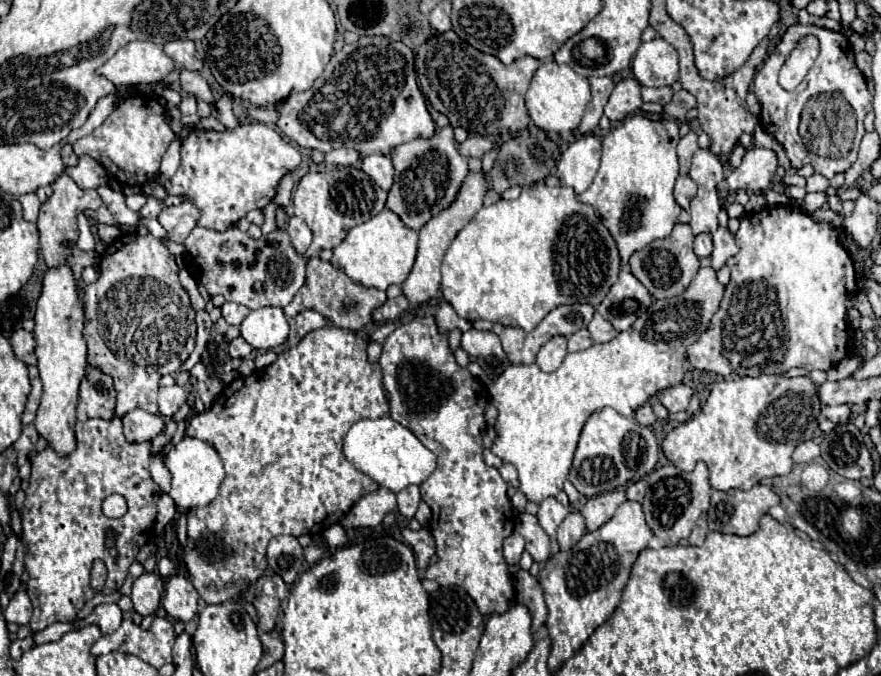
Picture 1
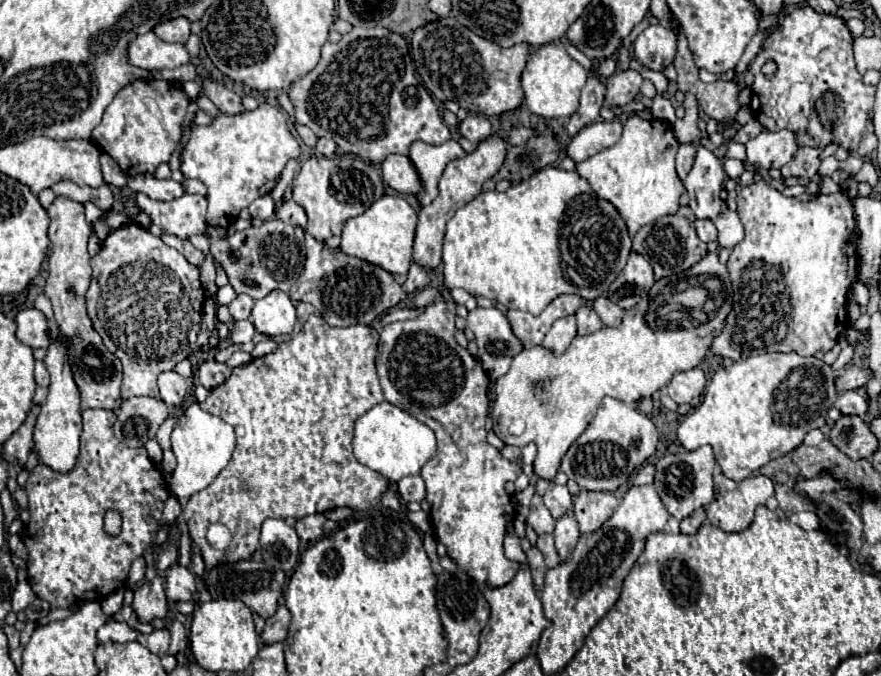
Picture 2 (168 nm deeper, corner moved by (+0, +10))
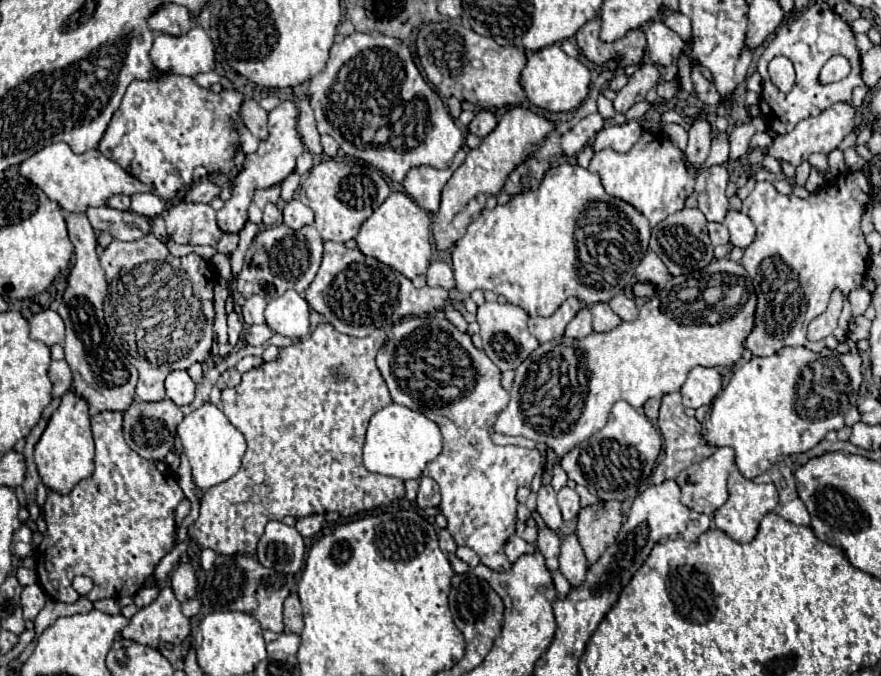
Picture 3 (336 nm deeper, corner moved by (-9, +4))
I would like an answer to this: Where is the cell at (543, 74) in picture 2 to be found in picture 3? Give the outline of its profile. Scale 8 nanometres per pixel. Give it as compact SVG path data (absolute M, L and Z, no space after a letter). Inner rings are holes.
M550 45L550 47L544 47L540 51L534 51L528 57L526 67L522 69L522 75L520 75L520 83L524 87L528 101L534 103L536 107L548 109L552 113L572 111L588 95L590 71L582 61L566 55L558 45Z

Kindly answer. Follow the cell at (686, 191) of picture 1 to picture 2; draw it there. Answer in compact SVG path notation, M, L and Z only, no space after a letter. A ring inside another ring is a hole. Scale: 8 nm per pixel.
M681 145L679 151L677 151L677 175L679 179L685 179L691 165L693 165L693 159L695 159L695 145Z

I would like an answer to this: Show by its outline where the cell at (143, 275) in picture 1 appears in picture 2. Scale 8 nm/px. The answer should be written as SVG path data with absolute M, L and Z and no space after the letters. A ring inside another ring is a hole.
M125 223L115 229L101 245L101 251L91 257L93 279L87 289L87 313L93 321L93 329L101 335L103 345L123 363L123 387L121 397L129 399L135 395L159 397L157 375L171 371L179 361L187 359L191 347L195 345L201 307L205 301L205 291L199 281L199 269L191 265L177 249L167 247L159 237L151 235L137 223Z

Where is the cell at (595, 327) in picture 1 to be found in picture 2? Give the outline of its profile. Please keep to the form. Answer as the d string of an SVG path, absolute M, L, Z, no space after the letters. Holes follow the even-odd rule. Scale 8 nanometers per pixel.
M597 297L593 301L593 311L601 317L601 321L603 321L605 327L617 327L617 325L621 325L623 311L615 303L611 303L607 297Z

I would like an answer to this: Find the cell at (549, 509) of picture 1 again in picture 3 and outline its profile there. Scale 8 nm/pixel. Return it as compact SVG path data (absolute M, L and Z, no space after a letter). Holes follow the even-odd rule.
M562 487L558 491L558 505L562 509L562 519L564 521L570 521L578 515L580 511L580 501L578 501L578 493L570 487Z

